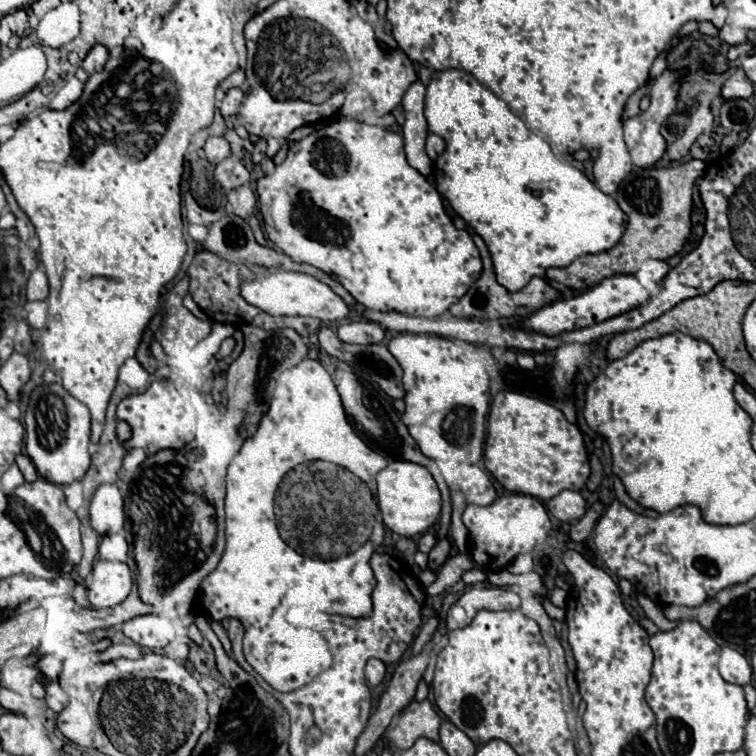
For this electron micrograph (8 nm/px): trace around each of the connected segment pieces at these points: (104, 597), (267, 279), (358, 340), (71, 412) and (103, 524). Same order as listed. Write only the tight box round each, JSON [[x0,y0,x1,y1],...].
[[88,559,132,609],[240,269,348,321],[338,321,384,345],[24,383,90,485],[90,483,124,533]]

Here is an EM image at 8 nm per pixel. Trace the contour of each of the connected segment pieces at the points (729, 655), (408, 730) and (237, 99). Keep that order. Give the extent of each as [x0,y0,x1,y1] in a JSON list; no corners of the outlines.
[[718,647,752,687],[390,701,440,749],[220,89,244,117]]

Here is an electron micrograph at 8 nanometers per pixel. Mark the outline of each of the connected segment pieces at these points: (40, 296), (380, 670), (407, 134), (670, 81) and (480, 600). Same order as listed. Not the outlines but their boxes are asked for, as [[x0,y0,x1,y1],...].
[[26,271,48,301],[366,659,386,685],[402,81,432,177],[624,71,680,167],[458,587,520,619]]

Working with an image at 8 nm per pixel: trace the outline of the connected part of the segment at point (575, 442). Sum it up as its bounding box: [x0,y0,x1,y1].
[484,391,590,501]

